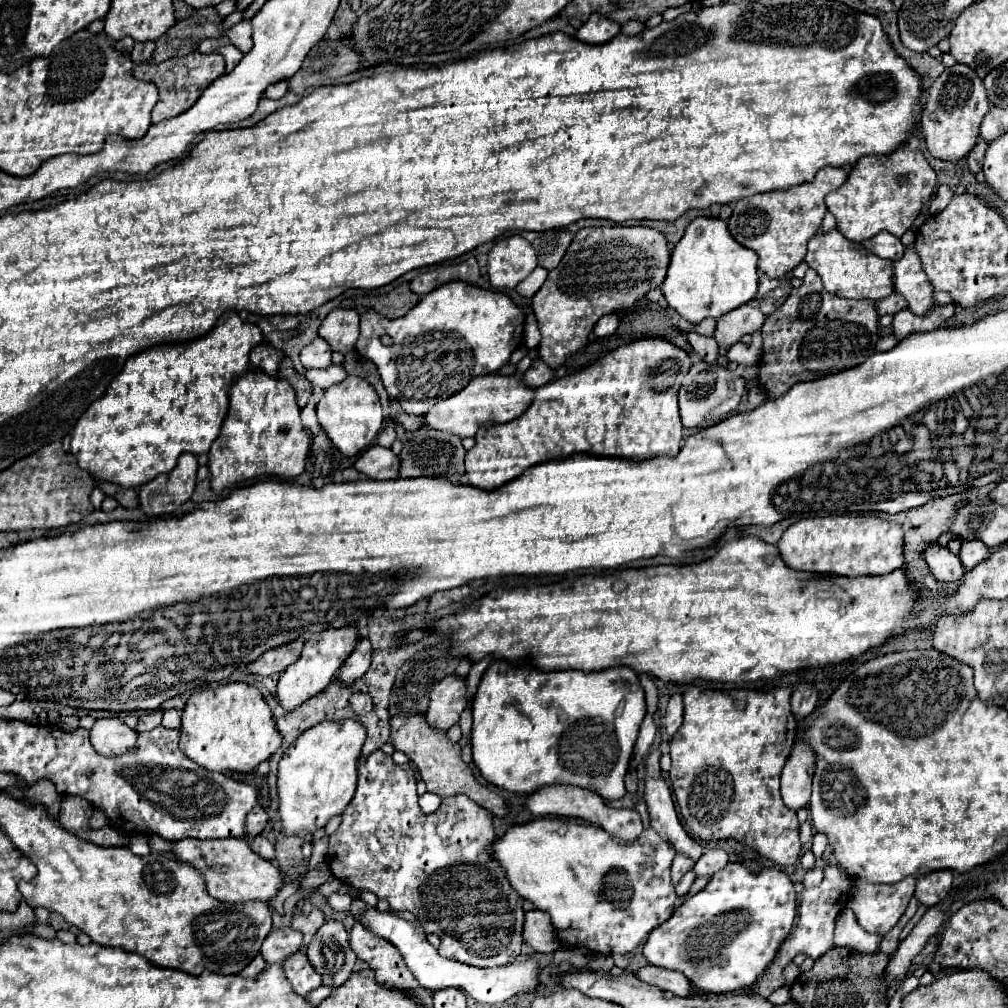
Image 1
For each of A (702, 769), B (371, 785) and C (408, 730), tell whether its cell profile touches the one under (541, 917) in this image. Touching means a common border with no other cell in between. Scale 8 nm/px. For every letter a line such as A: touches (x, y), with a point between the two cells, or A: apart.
A: apart
B: touches (522, 929)
C: apart

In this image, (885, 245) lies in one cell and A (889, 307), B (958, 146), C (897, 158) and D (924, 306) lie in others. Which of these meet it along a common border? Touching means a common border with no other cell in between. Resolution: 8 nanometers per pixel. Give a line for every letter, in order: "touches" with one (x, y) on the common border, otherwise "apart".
A: apart
B: apart
C: touches (880, 232)
D: touches (901, 257)

